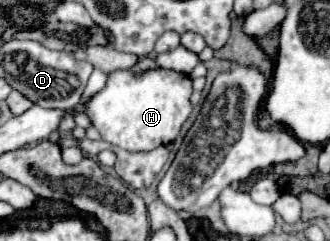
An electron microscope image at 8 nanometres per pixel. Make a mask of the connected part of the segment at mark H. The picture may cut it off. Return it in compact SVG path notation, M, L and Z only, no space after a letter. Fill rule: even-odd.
M159 67L143 73L111 71L107 73L105 87L85 103L85 115L103 141L131 153L151 151L177 139L183 123L193 111L189 101L191 93L191 79L185 73Z

